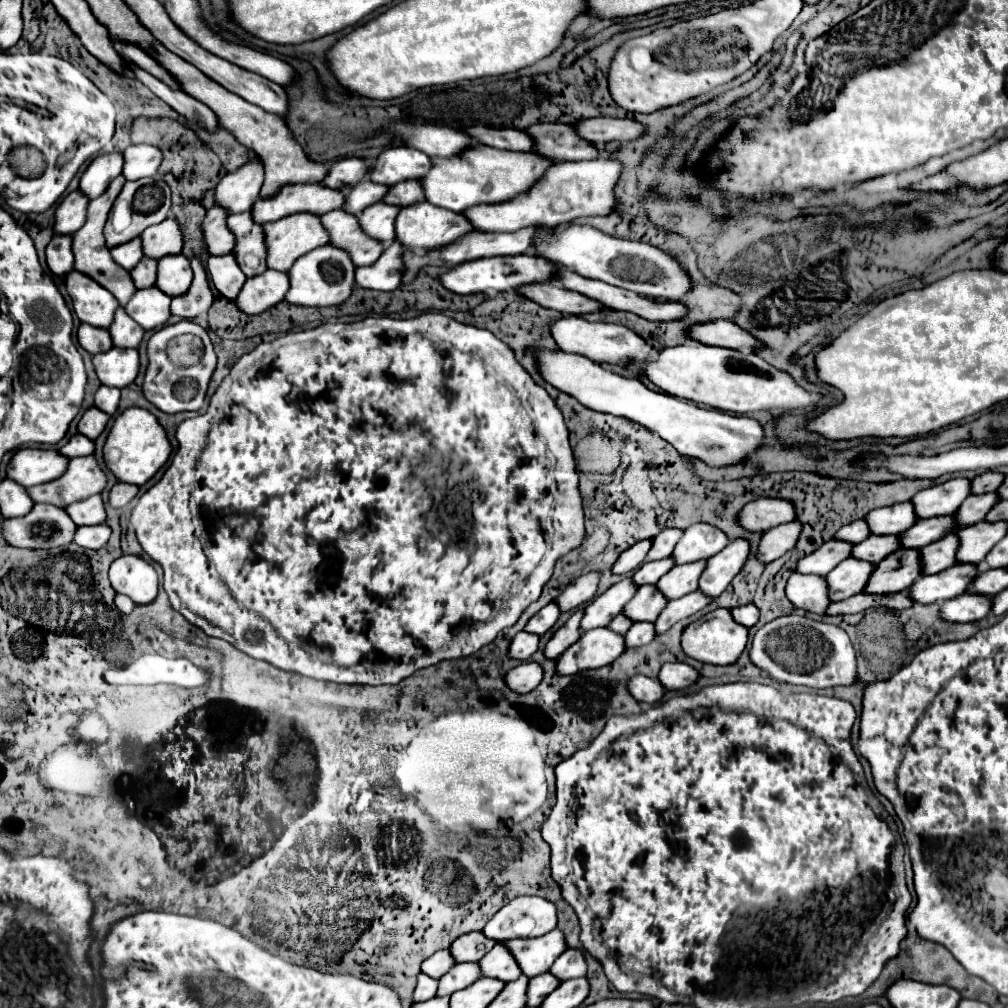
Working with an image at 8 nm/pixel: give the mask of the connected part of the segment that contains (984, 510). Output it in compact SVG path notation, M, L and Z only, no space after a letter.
M996 492L972 494L972 496L968 496L968 500L964 500L960 510L956 510L956 518L960 520L960 526L966 528L968 524L976 524L976 522L984 520L984 516L990 512L990 508L994 508L998 502L1000 502L1000 496Z

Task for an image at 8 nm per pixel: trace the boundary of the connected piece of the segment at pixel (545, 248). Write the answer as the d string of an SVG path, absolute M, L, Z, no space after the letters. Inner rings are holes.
M558 226L554 228L554 234L538 234L536 236L536 250L538 256L550 256L548 260L556 260L556 264L576 270L580 276L604 280L612 286L632 290L640 296L648 298L668 298L678 300L692 292L694 284L690 274L682 268L682 264L676 260L676 256L646 244L646 242L632 242L608 236L592 226Z

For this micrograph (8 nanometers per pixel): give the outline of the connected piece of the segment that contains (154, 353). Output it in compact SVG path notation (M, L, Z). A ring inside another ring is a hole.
M182 320L178 324L172 324L172 326L164 326L162 330L158 330L150 342L148 342L148 358L150 358L150 364L146 368L146 378L144 378L144 396L156 406L160 408L162 412L168 412L168 414L176 414L176 412L182 412L182 410L200 410L204 400L206 400L206 392L208 392L208 384L212 380L212 374L216 370L216 364L218 364L218 356L214 352L214 346L210 342L210 336L208 336L208 330L202 328L200 324L196 322L190 322L190 320ZM180 334L196 334L202 338L204 342L204 356L198 364L190 366L190 368L178 368L166 354L166 346L168 342L174 338L174 336L180 336Z

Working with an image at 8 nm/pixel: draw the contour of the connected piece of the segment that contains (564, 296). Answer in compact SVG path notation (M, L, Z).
M530 284L528 288L518 288L518 292L528 296L530 300L536 300L540 306L558 310L562 314L582 316L582 314L606 310L600 302L596 302L580 292L558 288L554 284Z

